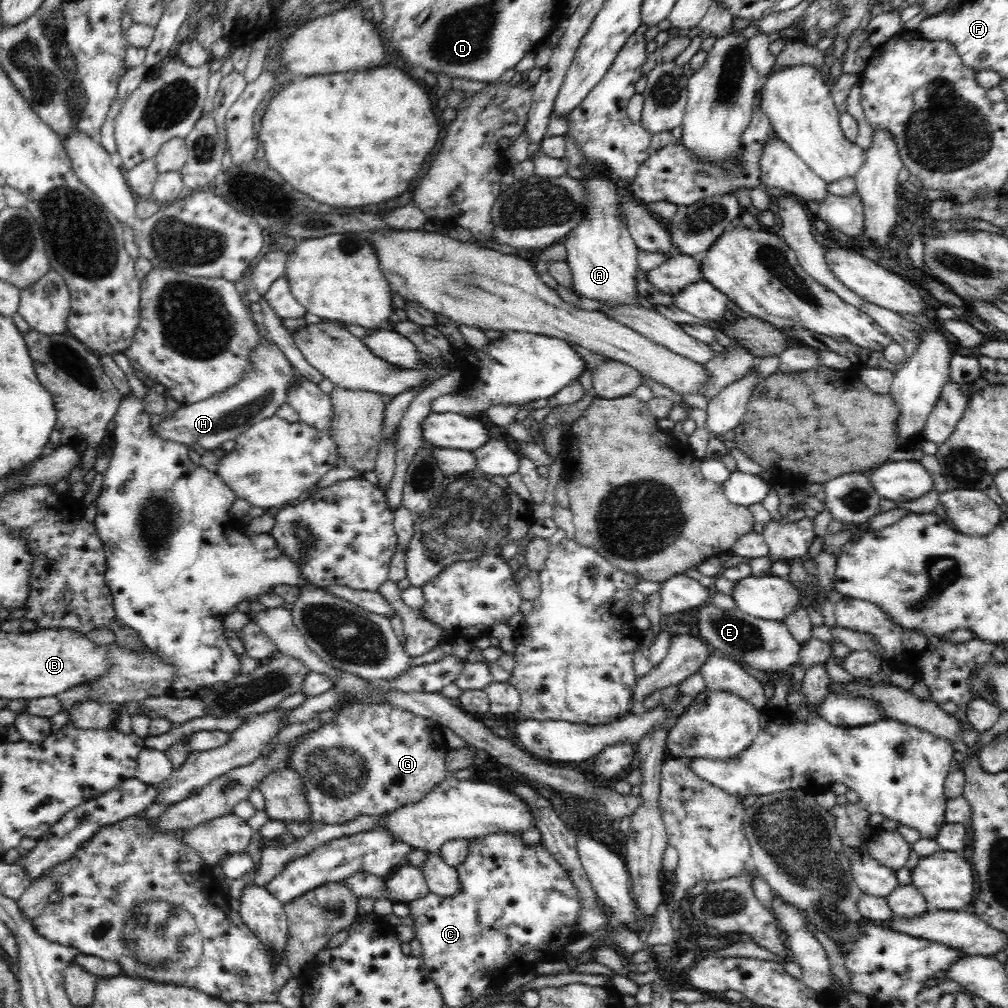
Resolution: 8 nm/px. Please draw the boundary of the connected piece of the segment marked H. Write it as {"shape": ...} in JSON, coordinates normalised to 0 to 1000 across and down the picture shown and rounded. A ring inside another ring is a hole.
{"shape":[[[264,335],[247,352],[251,359],[251,366],[244,368],[236,381],[204,397],[179,402],[169,413],[162,414],[161,419],[149,421],[153,432],[163,438],[181,440],[187,443],[187,446],[192,446],[196,441],[209,447],[211,444],[218,443],[224,437],[230,437],[236,431],[244,429],[244,425],[248,425],[248,422],[270,414],[272,407],[284,399],[282,391],[288,379],[292,377],[290,369],[294,369],[276,344]]]}

